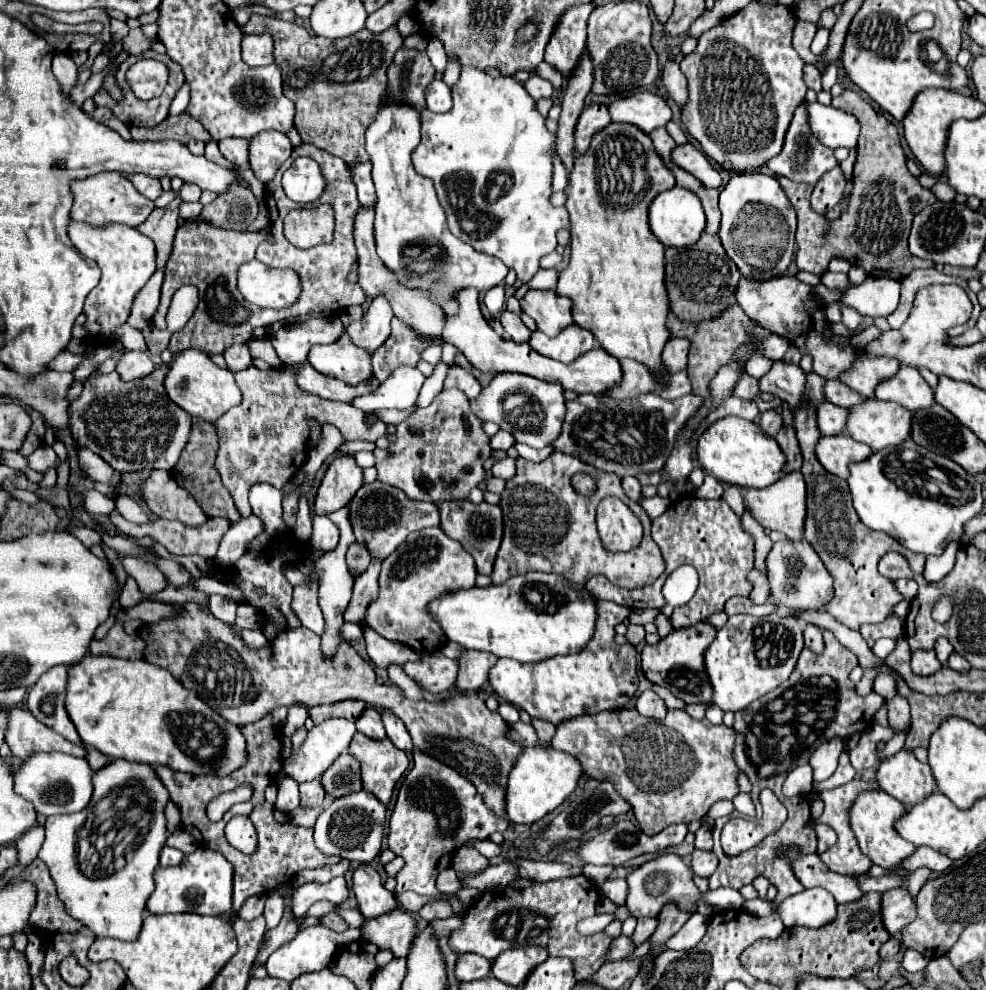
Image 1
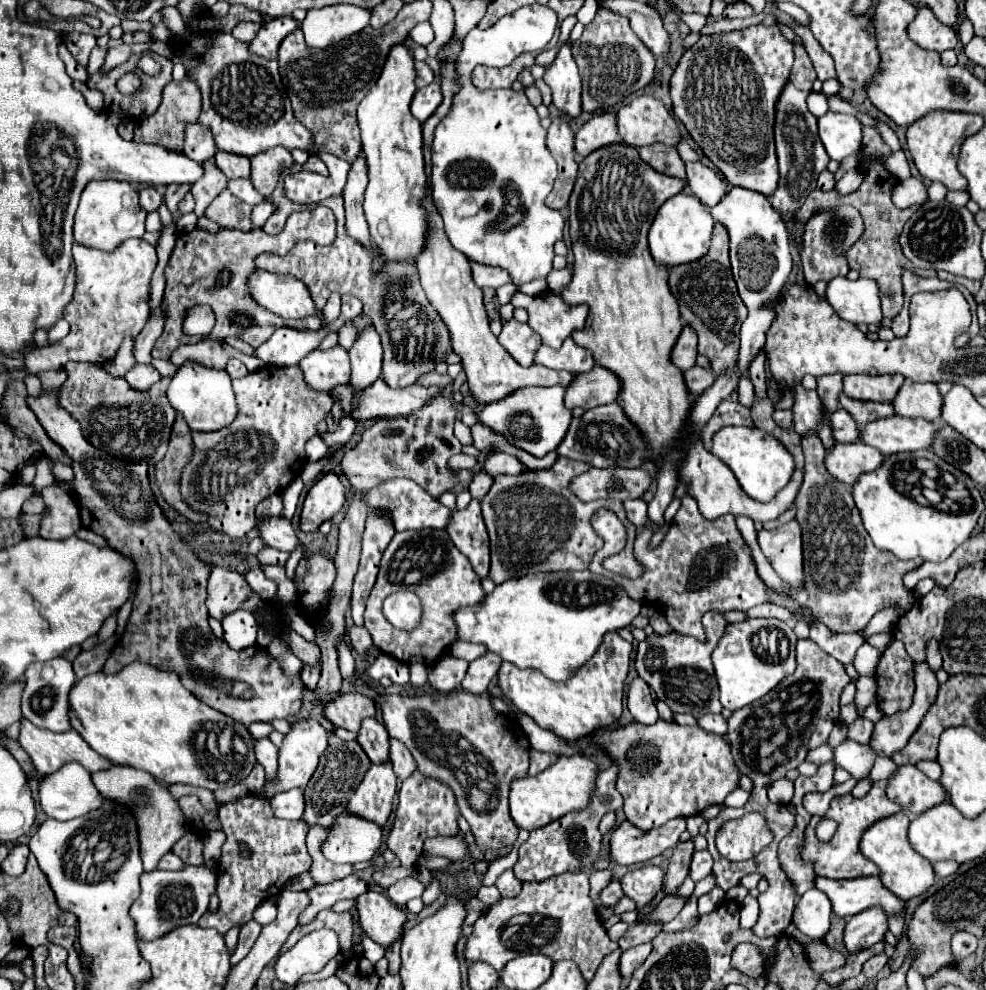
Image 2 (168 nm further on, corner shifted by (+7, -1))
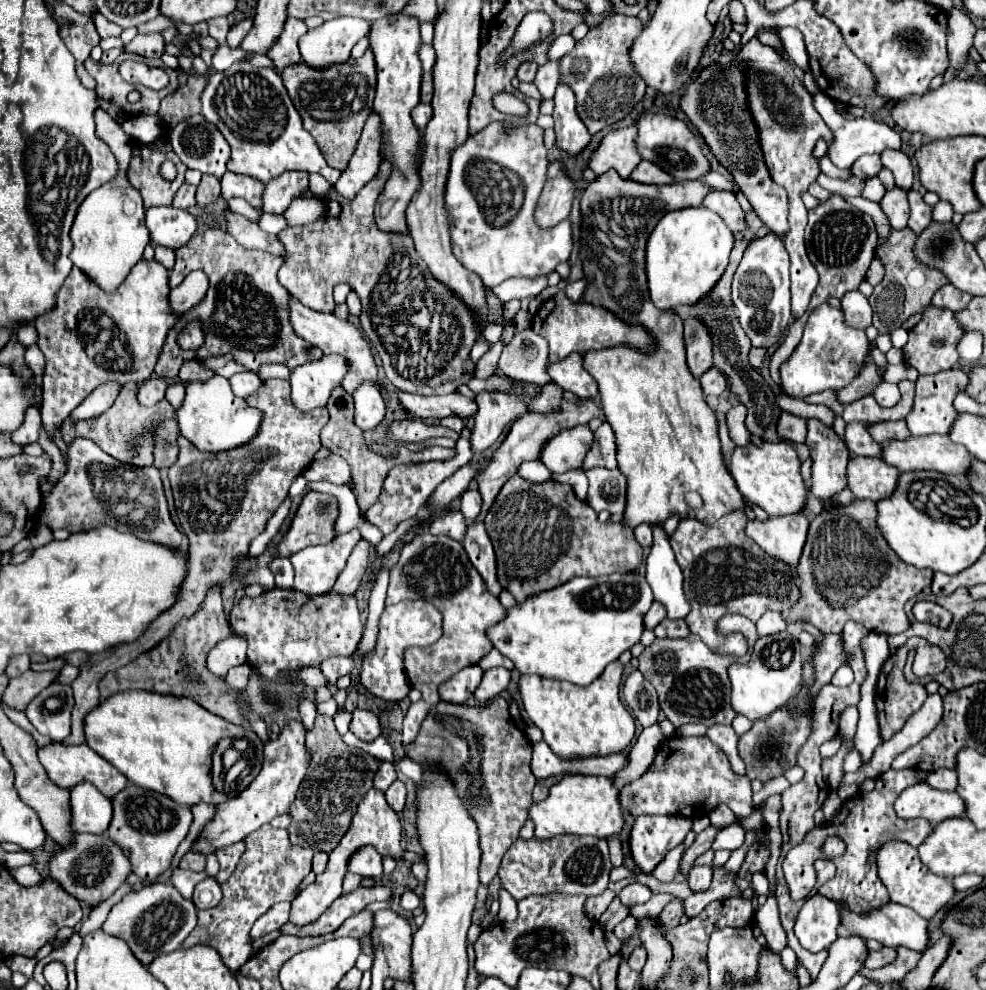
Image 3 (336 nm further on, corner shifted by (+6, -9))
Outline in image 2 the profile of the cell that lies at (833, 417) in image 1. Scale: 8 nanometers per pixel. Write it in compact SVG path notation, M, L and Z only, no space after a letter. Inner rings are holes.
M843 408L835 410L831 414L831 426L833 426L833 436L837 442L859 442L859 426L857 422L845 412Z

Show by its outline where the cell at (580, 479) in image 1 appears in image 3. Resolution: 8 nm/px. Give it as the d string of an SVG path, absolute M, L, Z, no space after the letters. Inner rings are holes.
M592 468L586 470L590 488L586 502L596 510L610 510L612 514L622 514L626 508L626 476L614 468Z

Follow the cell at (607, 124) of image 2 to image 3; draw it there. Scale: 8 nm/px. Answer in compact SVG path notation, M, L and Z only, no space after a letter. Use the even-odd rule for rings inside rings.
M624 126L608 132L598 148L590 154L588 168L594 174L602 174L610 168L614 168L620 176L628 178L630 172L640 164L640 156L634 148L634 126Z

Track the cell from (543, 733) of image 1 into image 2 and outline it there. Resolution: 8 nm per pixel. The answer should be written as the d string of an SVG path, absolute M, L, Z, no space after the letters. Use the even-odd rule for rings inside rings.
M531 750L531 768L529 768L529 774L537 776L545 768L549 768L549 764L553 764L555 760L557 760L555 754L541 754L541 752L533 752Z

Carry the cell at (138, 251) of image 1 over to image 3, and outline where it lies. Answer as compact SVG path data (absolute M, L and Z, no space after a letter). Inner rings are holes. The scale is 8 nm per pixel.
M140 258L136 266L130 270L126 280L114 290L104 292L94 280L90 280L80 268L72 268L70 276L66 278L66 284L62 286L62 292L58 292L58 308L50 312L50 316L40 316L34 320L36 332L38 332L38 346L46 356L46 372L44 372L44 412L42 420L44 426L50 432L50 438L54 436L54 428L62 424L66 416L102 382L116 380L116 382L142 382L150 378L154 372L156 358L162 350L166 332L174 326L178 320L176 314L172 314L168 306L168 270L152 260Z

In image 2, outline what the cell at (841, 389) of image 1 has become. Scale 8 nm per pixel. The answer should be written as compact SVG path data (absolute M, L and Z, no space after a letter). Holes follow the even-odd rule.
M845 394L841 396L841 406L855 418L855 422L863 428L865 424L873 422L873 420L879 420L879 418L887 418L887 416L893 416L895 410L893 410L893 404L887 404L887 402L861 402L861 400L851 400L847 398Z

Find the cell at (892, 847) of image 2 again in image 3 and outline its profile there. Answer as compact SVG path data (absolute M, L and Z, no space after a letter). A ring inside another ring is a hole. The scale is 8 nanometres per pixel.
M890 840L884 846L880 846L878 852L876 852L876 864L878 864L878 876L886 884L888 892L890 892L890 900L892 902L900 902L900 904L916 910L926 920L932 918L942 906L946 906L954 896L952 882L948 878L932 874L920 862L918 850L914 846L910 846L908 842Z

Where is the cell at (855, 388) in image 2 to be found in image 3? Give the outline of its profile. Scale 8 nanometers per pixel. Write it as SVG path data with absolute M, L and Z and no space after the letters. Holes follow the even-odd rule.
M900 380L898 388L900 388L902 396L896 406L884 408L874 400L874 396L864 396L862 400L856 400L856 402L844 406L842 418L846 422L862 422L862 424L876 424L876 422L884 422L884 420L906 418L906 414L912 408L912 400L914 400L914 382Z

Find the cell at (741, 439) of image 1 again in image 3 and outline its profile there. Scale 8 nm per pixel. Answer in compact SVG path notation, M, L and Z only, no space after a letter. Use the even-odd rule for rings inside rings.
M764 442L760 444L746 444L738 446L732 452L728 462L728 470L738 484L742 496L750 502L760 506L770 516L784 516L800 512L806 504L806 484L800 476L800 460L790 446L790 442Z

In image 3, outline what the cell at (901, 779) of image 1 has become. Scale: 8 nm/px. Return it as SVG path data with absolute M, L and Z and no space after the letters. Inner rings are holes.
M926 782L908 786L898 800L894 810L900 818L924 818L930 824L938 824L946 818L964 814L962 798L956 792L942 792Z

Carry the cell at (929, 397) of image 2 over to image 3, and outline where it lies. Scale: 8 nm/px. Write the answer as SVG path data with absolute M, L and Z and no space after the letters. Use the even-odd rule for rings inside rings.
M960 368L944 370L928 378L918 378L916 380L916 396L914 396L914 406L910 414L906 416L906 424L912 436L922 436L922 434L948 434L950 424L956 420L958 412L952 406L954 396L964 388L968 376Z

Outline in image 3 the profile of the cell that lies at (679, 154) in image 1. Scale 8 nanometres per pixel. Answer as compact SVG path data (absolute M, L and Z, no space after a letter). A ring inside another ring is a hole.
M712 190L710 194L706 194L706 198L702 200L702 206L708 210L714 210L730 230L742 230L744 226L744 212L734 196L734 192L730 190Z

